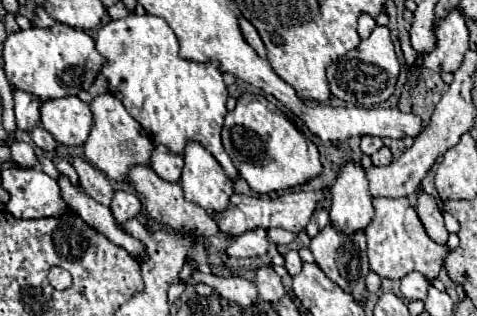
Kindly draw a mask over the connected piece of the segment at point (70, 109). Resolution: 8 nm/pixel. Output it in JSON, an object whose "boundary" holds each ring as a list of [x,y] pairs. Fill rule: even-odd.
{"boundary":[[[61,97],[41,105],[41,125],[55,137],[57,143],[73,147],[87,141],[93,115],[89,105],[79,97]]]}

